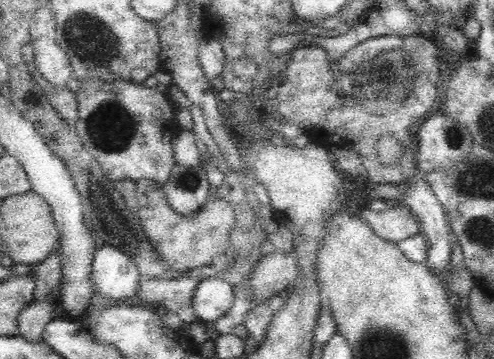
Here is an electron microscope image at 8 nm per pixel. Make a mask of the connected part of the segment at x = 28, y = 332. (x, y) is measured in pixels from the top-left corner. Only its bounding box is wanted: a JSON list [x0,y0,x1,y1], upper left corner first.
[17,296,58,342]

